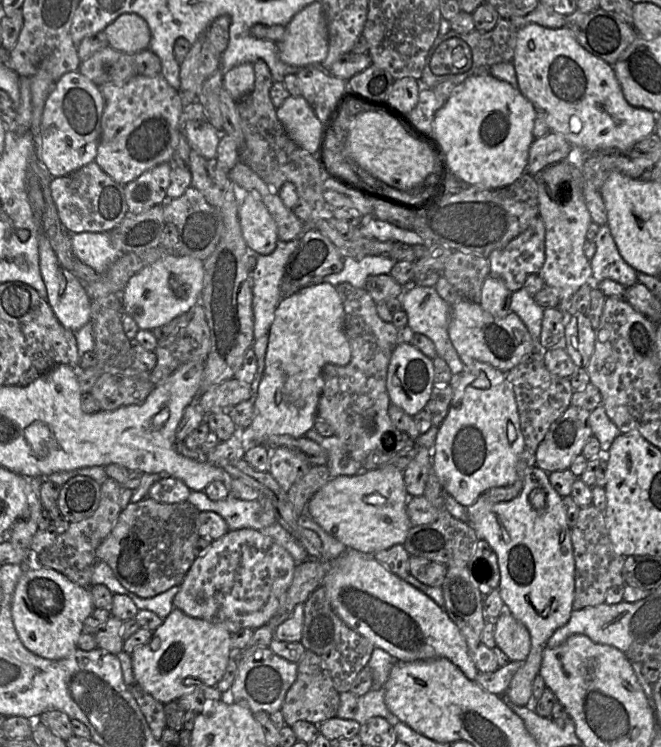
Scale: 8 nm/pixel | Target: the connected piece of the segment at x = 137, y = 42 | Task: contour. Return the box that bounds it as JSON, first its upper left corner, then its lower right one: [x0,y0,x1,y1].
[104,13,151,53]

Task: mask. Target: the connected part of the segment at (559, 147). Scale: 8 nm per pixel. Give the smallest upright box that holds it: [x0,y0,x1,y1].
[526,131,572,176]

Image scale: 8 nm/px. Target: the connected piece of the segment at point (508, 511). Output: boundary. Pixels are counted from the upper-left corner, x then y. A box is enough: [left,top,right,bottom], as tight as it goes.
[467,465,575,707]

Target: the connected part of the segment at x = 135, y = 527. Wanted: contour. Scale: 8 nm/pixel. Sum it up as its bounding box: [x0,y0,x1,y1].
[97,497,200,598]

